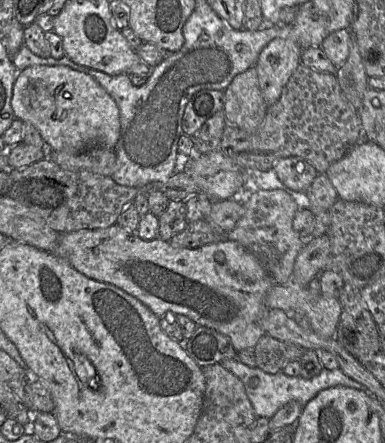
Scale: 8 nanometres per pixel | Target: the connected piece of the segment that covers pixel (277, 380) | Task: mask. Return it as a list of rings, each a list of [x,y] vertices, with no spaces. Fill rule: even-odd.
[[[237,358],[225,359],[219,364],[236,375],[242,381],[245,392],[257,417],[271,419],[281,407],[290,401],[297,401],[304,407],[320,391],[331,387],[345,386],[368,392],[364,385],[345,375],[341,369],[328,370],[323,368],[317,376],[311,379],[304,379],[301,376],[288,376],[282,371],[277,372],[276,374],[269,374],[260,368],[249,367]],[[252,377],[258,377],[260,380],[259,385],[256,388],[252,388],[249,384],[249,380]]]

